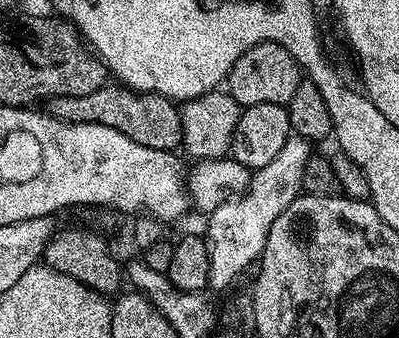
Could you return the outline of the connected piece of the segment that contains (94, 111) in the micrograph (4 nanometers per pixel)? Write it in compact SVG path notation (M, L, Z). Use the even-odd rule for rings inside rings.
M105 85L94 93L82 96L57 95L55 99L47 100L46 111L67 123L110 125L118 129L118 133L126 133L130 141L138 141L138 145L150 145L150 149L175 152L181 146L184 134L180 110L173 100L164 95L130 91L123 85Z

